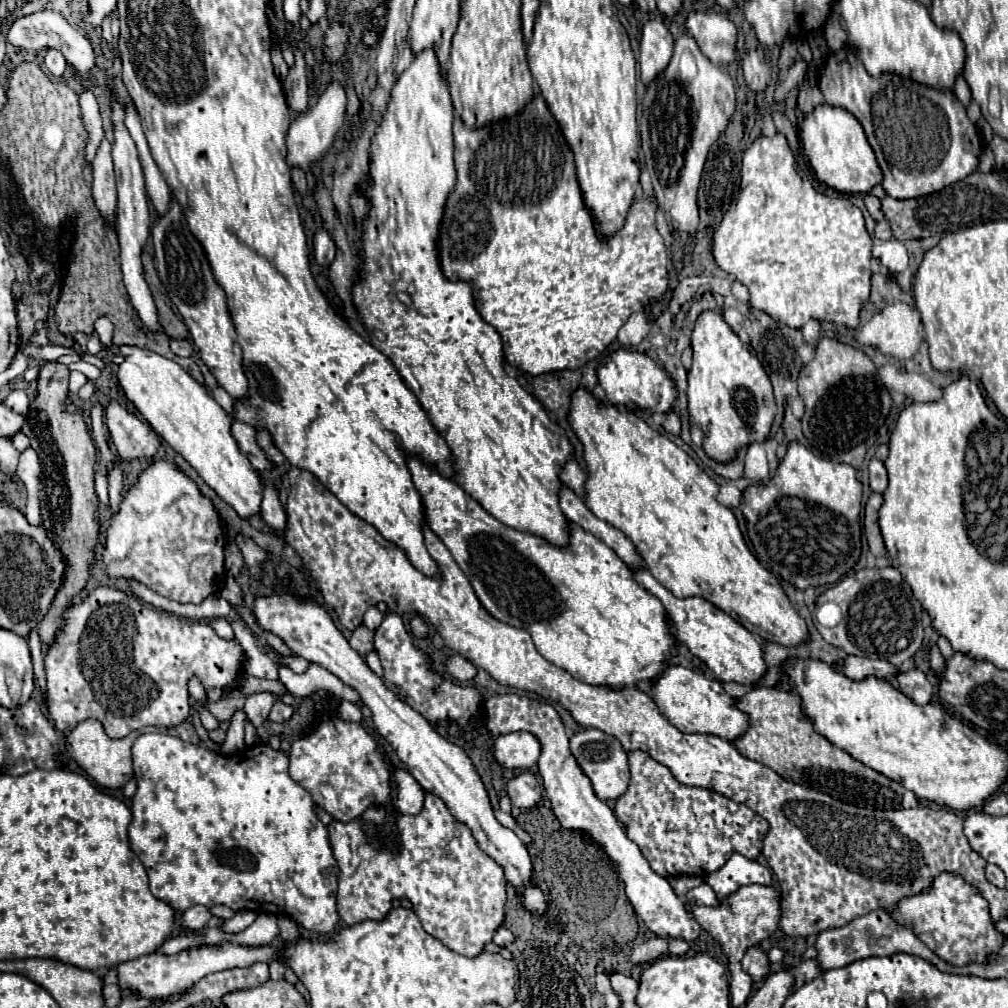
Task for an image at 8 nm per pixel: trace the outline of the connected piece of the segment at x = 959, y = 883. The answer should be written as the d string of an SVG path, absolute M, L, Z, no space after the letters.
M941 874L935 878L929 892L921 892L919 896L897 902L897 908L891 912L891 916L903 926L909 926L939 958L953 966L983 962L989 954L999 952L1005 940L995 930L985 898L973 886L953 874Z

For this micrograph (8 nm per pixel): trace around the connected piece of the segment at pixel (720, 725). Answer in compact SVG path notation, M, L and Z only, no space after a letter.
M669 666L659 676L659 680L655 680L651 694L663 716L681 732L713 734L723 740L735 742L749 728L749 716L737 708L735 700L723 690L721 682L707 678L705 674L699 674L695 670L683 666Z

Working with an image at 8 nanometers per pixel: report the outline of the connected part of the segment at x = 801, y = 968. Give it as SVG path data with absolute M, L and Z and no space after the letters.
M803 960L799 966L793 968L793 976L795 976L795 982L793 982L793 990L799 990L803 984L811 982L815 976L821 974L821 968L817 966L815 960Z

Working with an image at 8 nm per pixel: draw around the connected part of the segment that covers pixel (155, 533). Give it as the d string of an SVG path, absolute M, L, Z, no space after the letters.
M153 460L123 496L119 510L111 514L107 524L107 540L103 550L103 570L109 578L135 580L153 592L175 600L179 604L199 604L207 596L219 592L225 578L225 534L219 512L211 498L207 498L195 480L191 480L179 466L169 460Z

